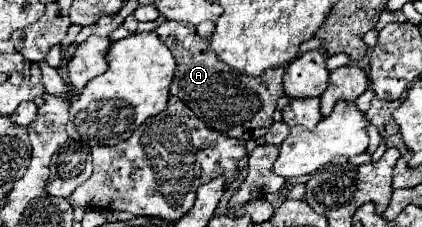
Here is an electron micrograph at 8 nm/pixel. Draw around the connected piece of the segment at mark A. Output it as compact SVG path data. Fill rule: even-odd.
M163 22L155 30L161 40L169 46L177 60L175 78L171 84L171 94L183 100L199 120L221 134L241 138L241 140L257 140L267 134L267 128L273 124L273 112L277 108L277 100L283 96L283 68L269 68L261 76L245 76L233 72L225 62L217 60L217 54L209 48L209 38L201 38L193 24L185 22Z

